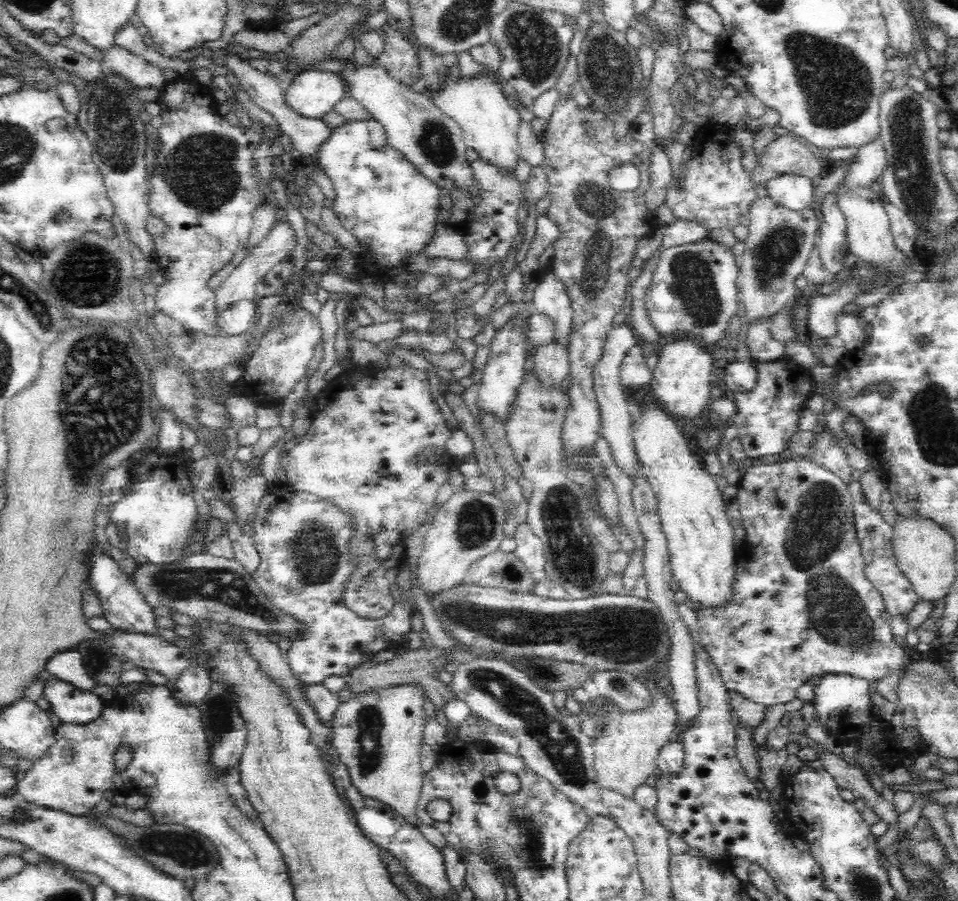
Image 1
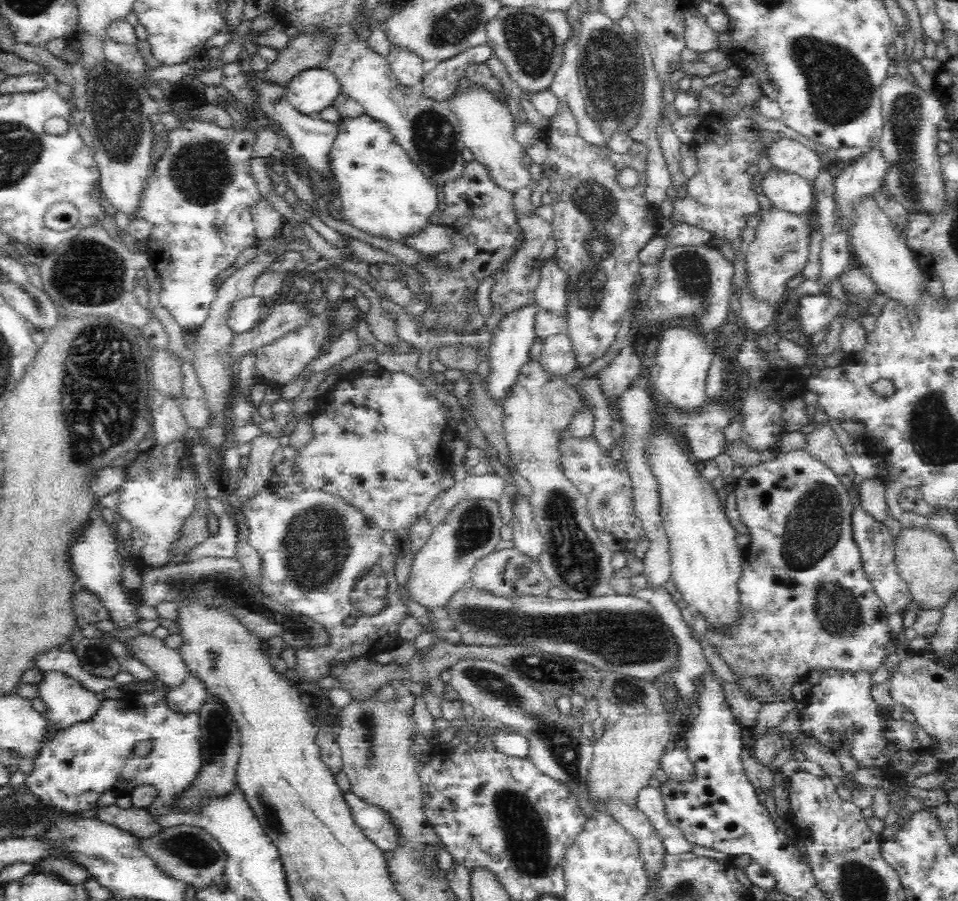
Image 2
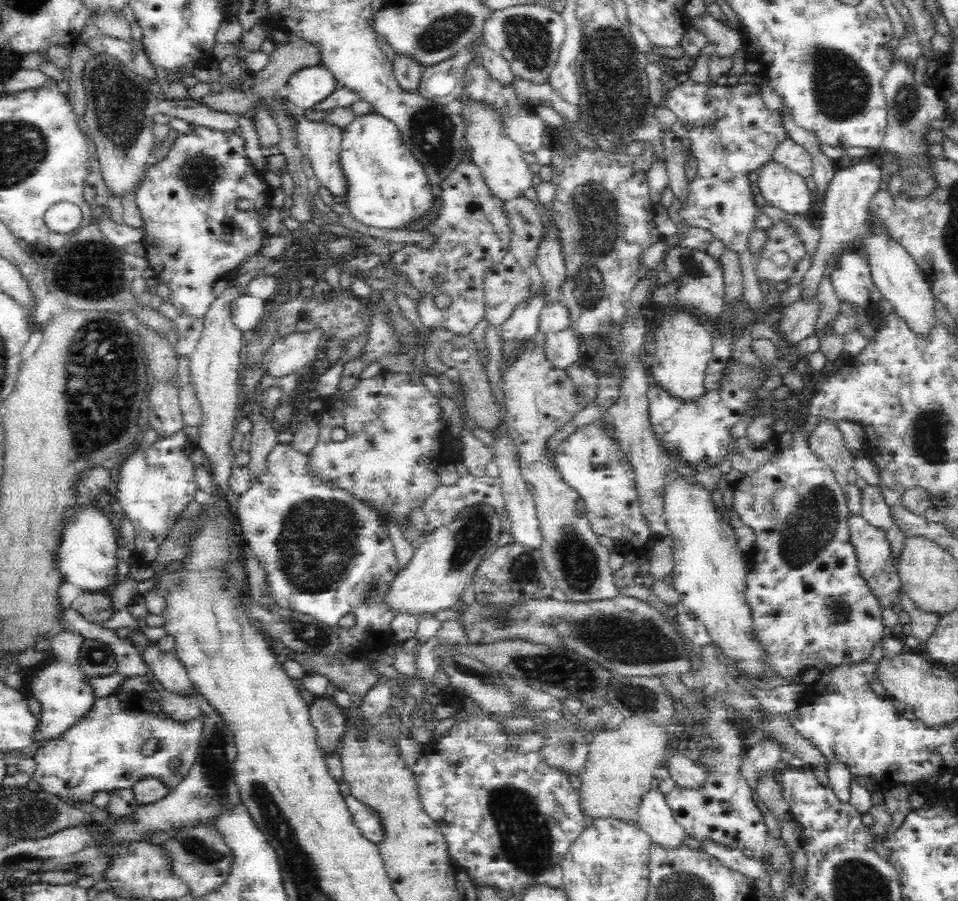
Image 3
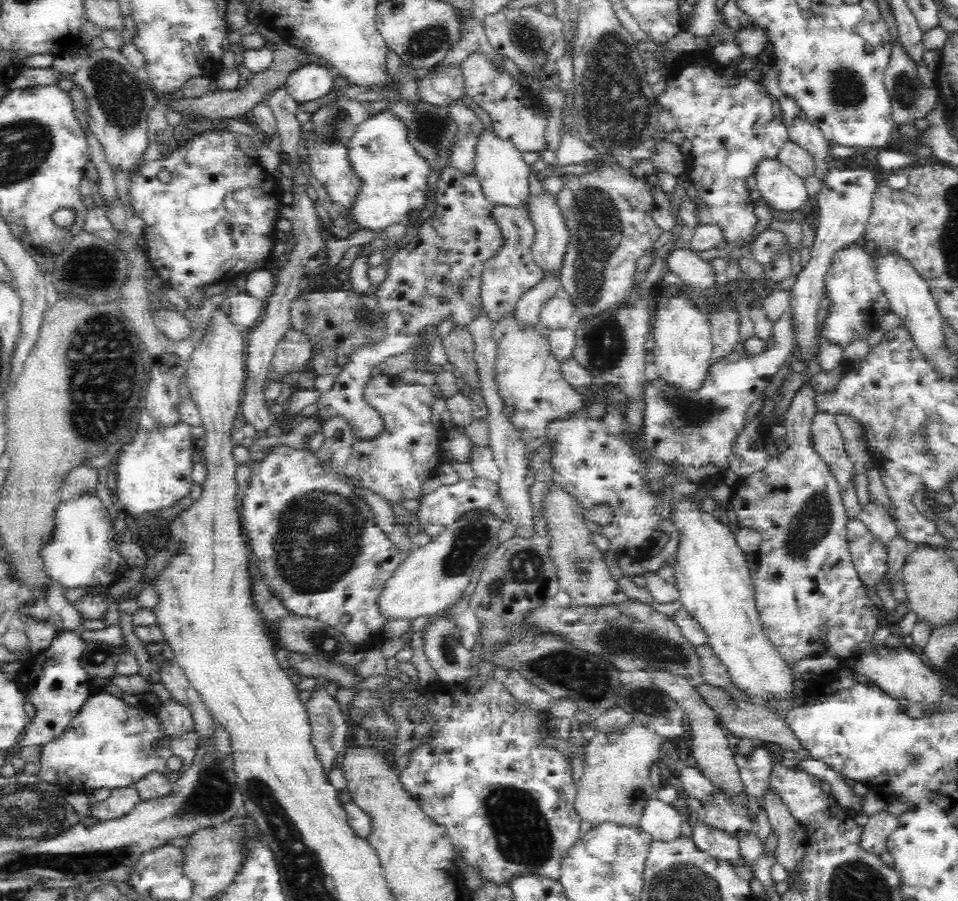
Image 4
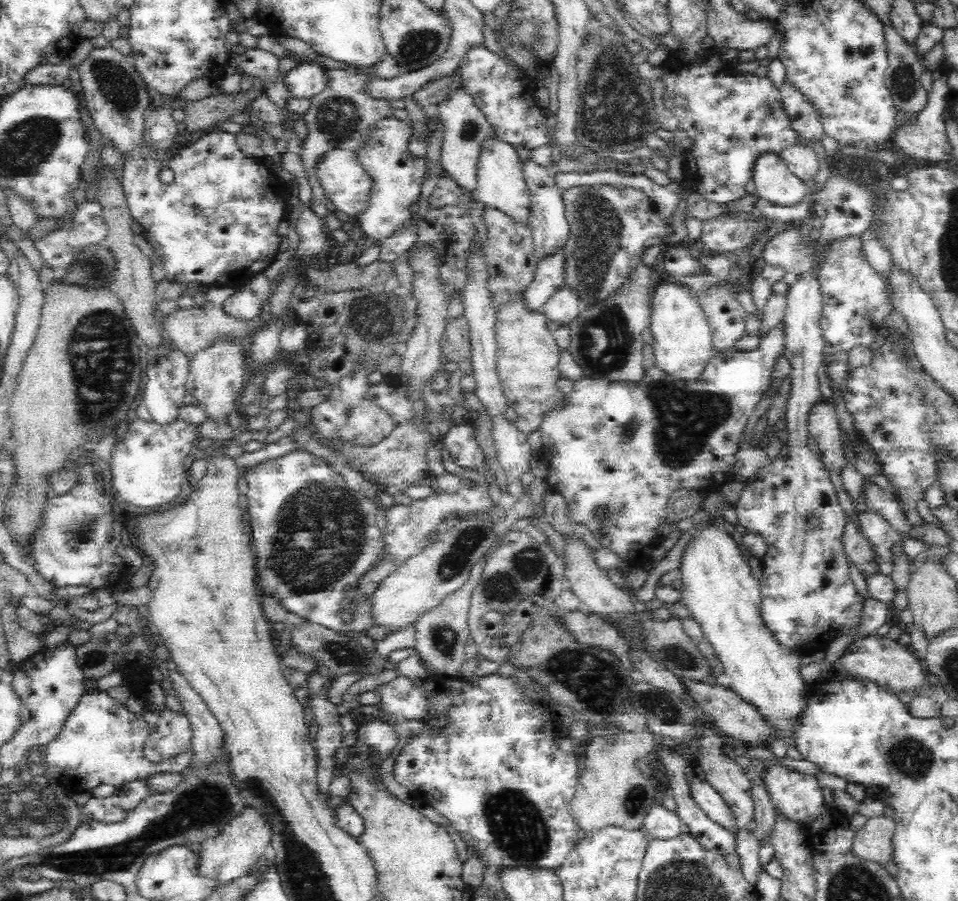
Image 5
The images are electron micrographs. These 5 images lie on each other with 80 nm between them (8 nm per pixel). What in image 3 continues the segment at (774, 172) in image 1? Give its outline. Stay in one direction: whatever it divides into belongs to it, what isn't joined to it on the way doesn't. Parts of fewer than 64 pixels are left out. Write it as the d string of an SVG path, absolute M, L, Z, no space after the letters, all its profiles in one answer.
M787 136L772 153L772 161L786 170L791 170L800 176L812 176L814 172L814 163L812 155L806 147L794 142L790 136Z

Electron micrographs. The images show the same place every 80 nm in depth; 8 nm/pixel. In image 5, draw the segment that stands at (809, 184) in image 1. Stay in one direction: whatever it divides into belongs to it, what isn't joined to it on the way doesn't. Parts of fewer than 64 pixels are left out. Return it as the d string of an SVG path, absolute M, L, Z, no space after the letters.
M762 154L754 164L756 195L774 206L798 204L809 191L805 182L786 166L778 154Z

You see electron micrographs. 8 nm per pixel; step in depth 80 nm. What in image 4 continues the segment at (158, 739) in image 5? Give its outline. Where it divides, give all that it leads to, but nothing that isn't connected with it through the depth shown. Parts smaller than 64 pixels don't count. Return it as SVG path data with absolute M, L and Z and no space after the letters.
M174 698L172 700L164 700L156 709L158 710L157 716L161 720L163 730L169 736L188 734L194 729L192 710L178 702L178 700Z

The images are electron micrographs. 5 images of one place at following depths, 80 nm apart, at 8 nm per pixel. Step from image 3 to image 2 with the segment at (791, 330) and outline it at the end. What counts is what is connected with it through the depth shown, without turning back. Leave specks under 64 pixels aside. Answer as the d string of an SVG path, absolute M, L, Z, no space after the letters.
M824 292L816 296L801 296L798 308L798 326L800 332L812 336L830 326L838 316L842 302L834 296L825 296Z

